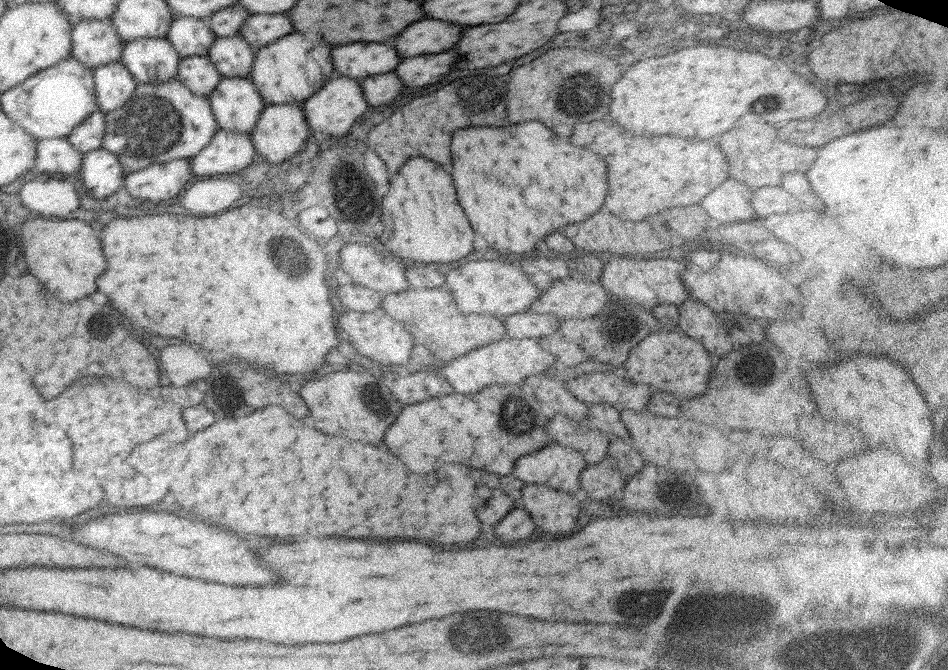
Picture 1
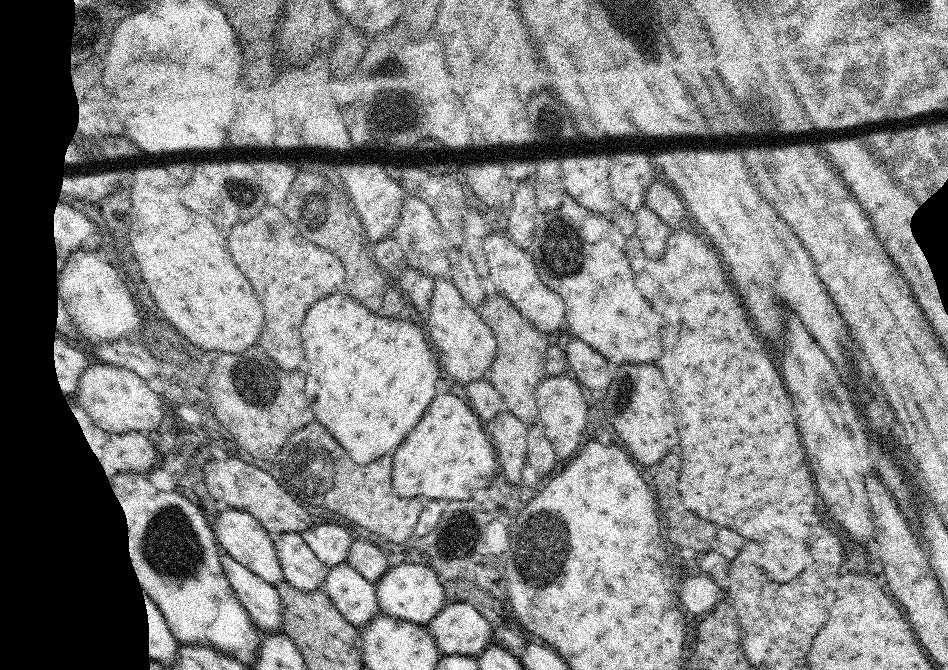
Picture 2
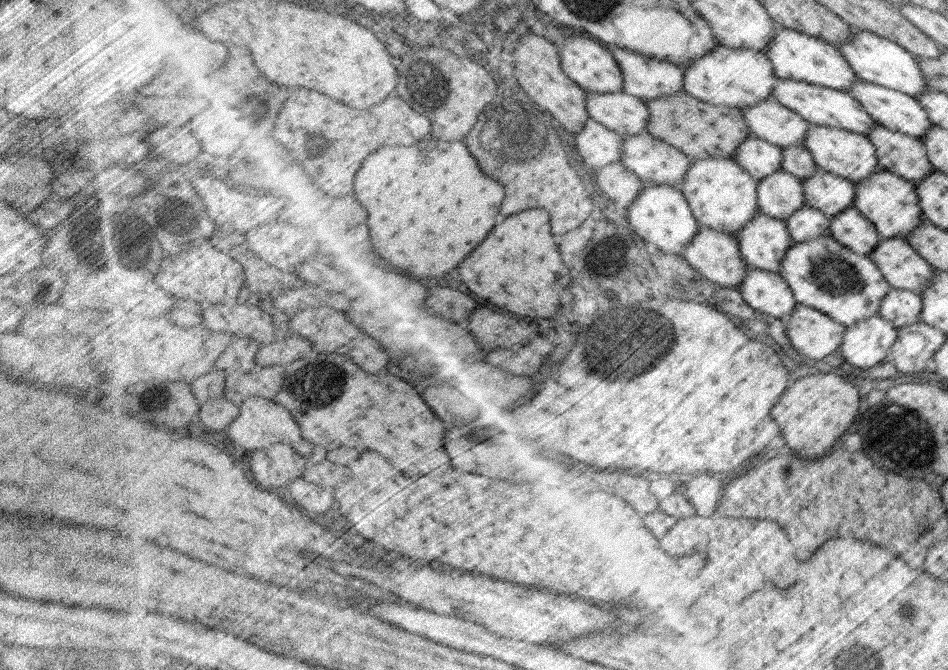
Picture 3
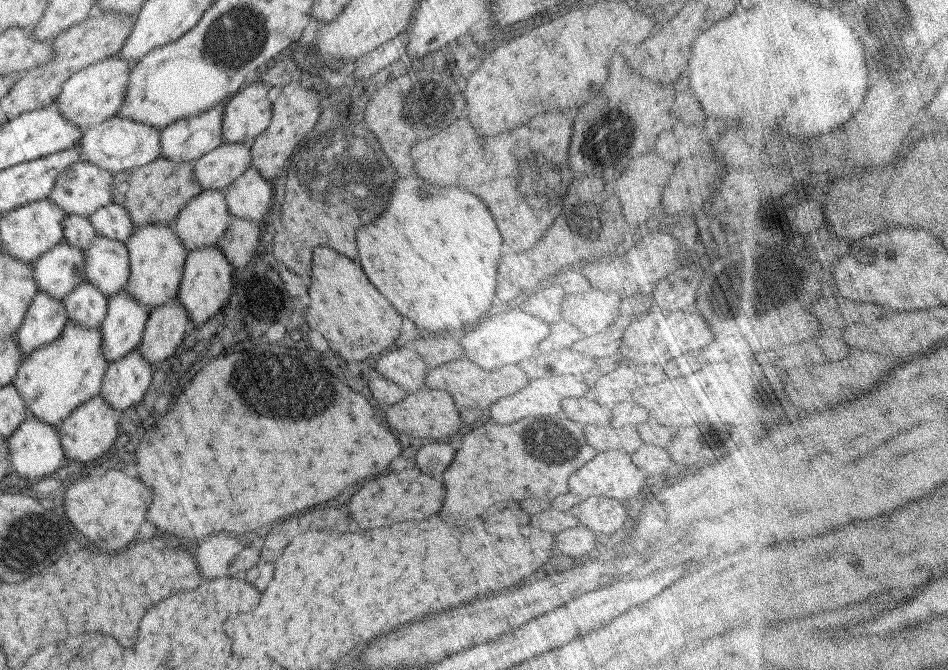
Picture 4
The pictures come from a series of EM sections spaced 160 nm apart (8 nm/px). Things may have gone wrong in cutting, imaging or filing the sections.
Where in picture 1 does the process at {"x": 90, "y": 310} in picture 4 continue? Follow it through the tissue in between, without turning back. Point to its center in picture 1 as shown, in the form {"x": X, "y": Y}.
{"x": 199, "y": 74}

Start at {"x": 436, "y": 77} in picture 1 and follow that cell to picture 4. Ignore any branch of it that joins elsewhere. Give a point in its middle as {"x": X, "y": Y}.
{"x": 251, "y": 197}

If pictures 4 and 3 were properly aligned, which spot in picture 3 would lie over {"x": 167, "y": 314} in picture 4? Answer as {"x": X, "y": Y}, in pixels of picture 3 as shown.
{"x": 729, "y": 253}

